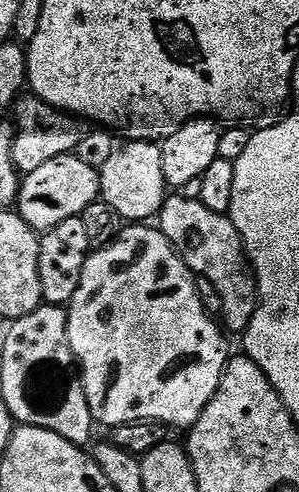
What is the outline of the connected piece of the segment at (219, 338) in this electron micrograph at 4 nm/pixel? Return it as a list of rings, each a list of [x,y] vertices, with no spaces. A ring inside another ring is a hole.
[[[129,225],[121,234],[105,247],[98,247],[87,257],[83,265],[83,277],[79,281],[79,289],[75,289],[75,297],[67,305],[69,313],[69,340],[73,357],[79,364],[81,381],[85,384],[87,401],[94,420],[106,429],[112,429],[124,423],[134,423],[144,419],[152,419],[154,423],[163,423],[166,428],[185,427],[192,429],[199,421],[203,409],[215,397],[219,389],[219,381],[225,372],[225,364],[231,358],[229,347],[225,344],[226,332],[219,326],[218,320],[205,310],[203,301],[197,292],[197,279],[189,266],[181,260],[181,255],[173,247],[173,242],[160,229],[153,225]]]

